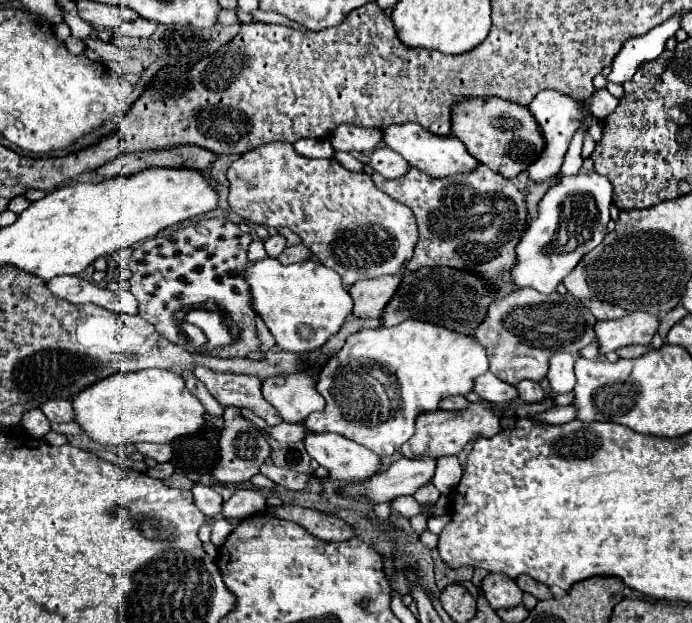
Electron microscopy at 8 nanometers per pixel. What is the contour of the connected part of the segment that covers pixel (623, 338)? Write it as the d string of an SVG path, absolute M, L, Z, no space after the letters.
M628 313L626 317L614 321L596 321L596 343L600 347L600 355L616 351L626 345L650 345L654 333L658 329L658 317L650 313Z

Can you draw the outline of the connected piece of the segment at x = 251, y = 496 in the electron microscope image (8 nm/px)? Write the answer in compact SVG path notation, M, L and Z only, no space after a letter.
M240 489L236 493L246 493L246 495L232 495L224 503L224 518L246 518L254 513L260 513L266 507L264 495L254 491L254 489Z

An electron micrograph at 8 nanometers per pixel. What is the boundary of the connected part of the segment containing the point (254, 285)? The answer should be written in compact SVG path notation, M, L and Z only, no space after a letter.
M264 257L246 265L244 281L250 287L252 309L262 317L282 351L310 353L320 349L334 333L338 333L352 313L352 297L348 297L340 277L332 269L310 259L282 265L278 259Z

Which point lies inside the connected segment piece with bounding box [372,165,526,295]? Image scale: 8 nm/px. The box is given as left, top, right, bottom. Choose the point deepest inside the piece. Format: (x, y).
(473, 221)

